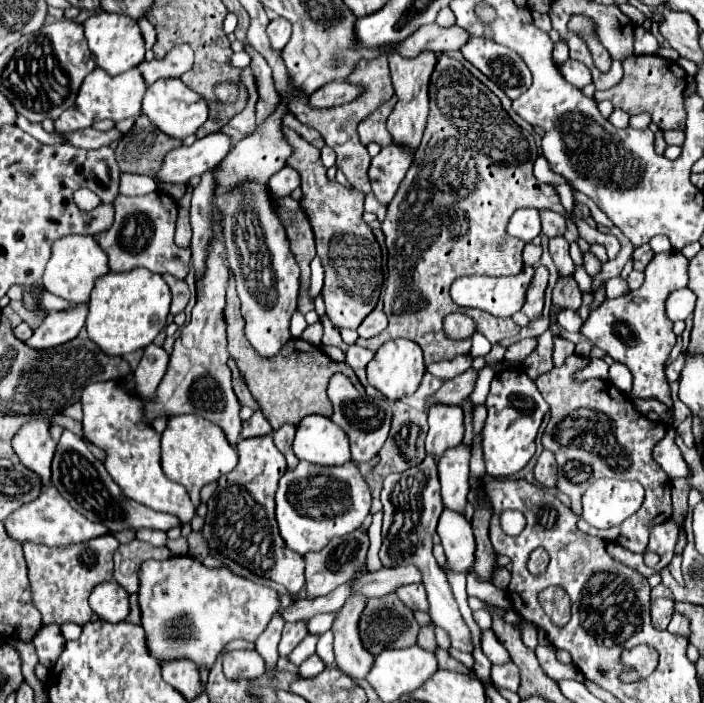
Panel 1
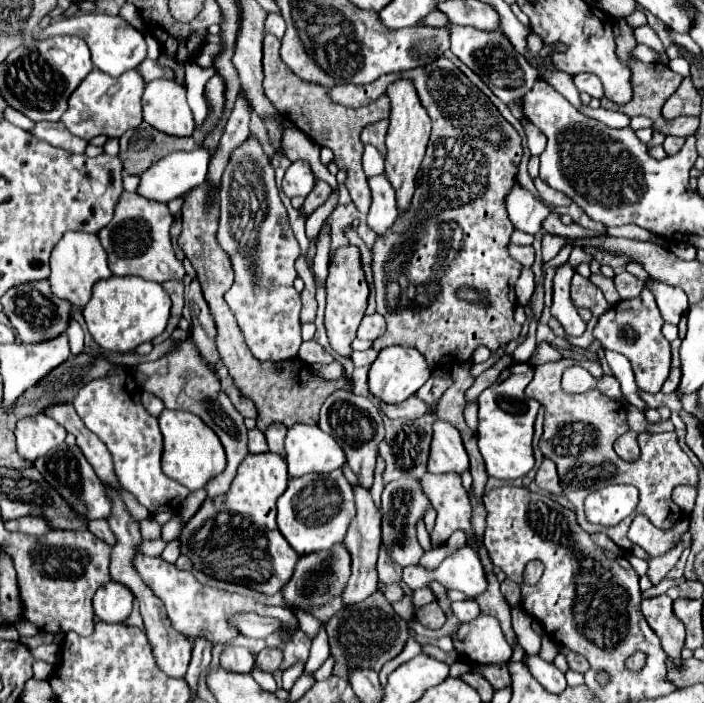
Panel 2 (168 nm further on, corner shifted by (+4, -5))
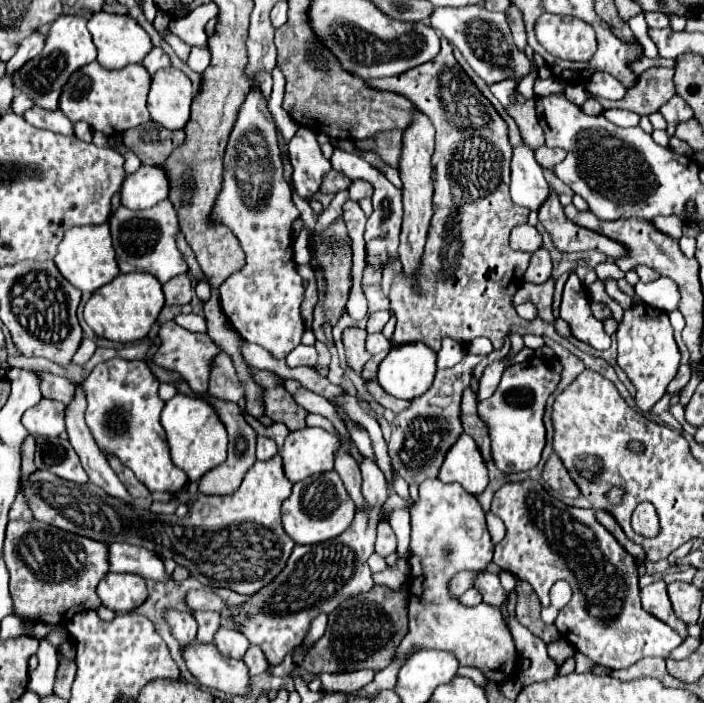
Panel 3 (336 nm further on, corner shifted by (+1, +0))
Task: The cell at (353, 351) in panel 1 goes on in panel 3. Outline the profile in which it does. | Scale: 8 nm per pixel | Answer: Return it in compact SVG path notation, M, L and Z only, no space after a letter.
M369 334L367 336L367 352L377 354L377 352L385 352L389 348L391 348L391 342L383 334Z

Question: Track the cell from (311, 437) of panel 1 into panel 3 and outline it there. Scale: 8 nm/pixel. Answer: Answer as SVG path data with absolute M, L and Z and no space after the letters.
M301 428L287 436L283 450L283 470L291 482L305 480L311 474L333 470L339 438L323 428Z

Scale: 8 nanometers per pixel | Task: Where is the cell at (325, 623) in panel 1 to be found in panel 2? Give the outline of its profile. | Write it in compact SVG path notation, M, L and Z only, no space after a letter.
M136 555L134 569L142 577L142 581L154 591L154 595L164 601L168 617L172 621L172 627L178 629L180 633L188 635L190 639L204 637L212 645L216 645L216 643L220 643L220 645L230 643L240 633L232 625L228 625L228 619L232 615L236 615L236 613L242 613L242 611L252 611L252 613L258 613L258 615L276 617L276 619L282 619L286 623L294 623L296 621L296 617L292 615L292 611L288 607L268 607L268 605L256 603L254 599L244 597L244 595L236 595L236 593L226 593L226 591L218 591L218 589L212 589L212 587L204 587L204 585L200 585L194 579L194 575L190 571L180 571L180 569L176 569L176 565L170 565L170 563L162 561L160 557Z

